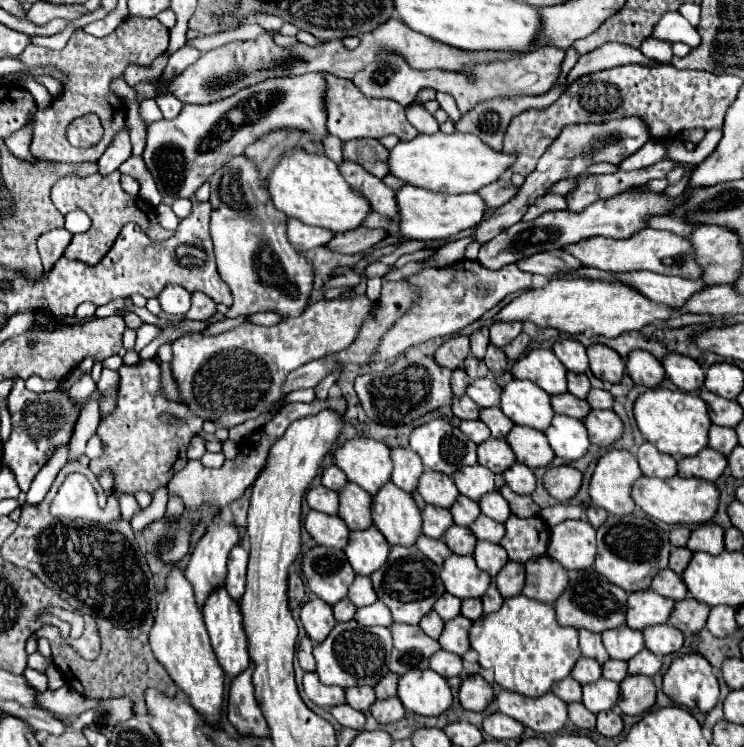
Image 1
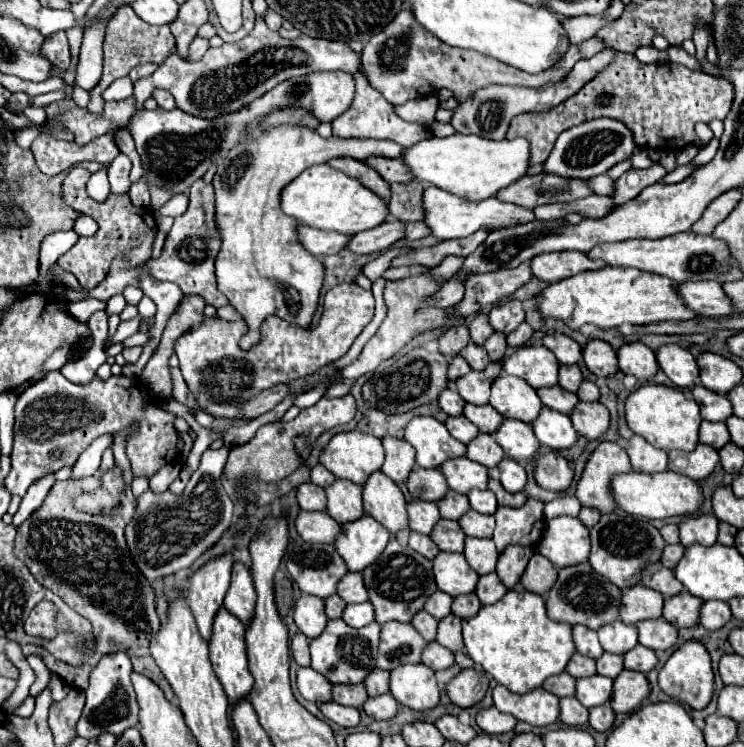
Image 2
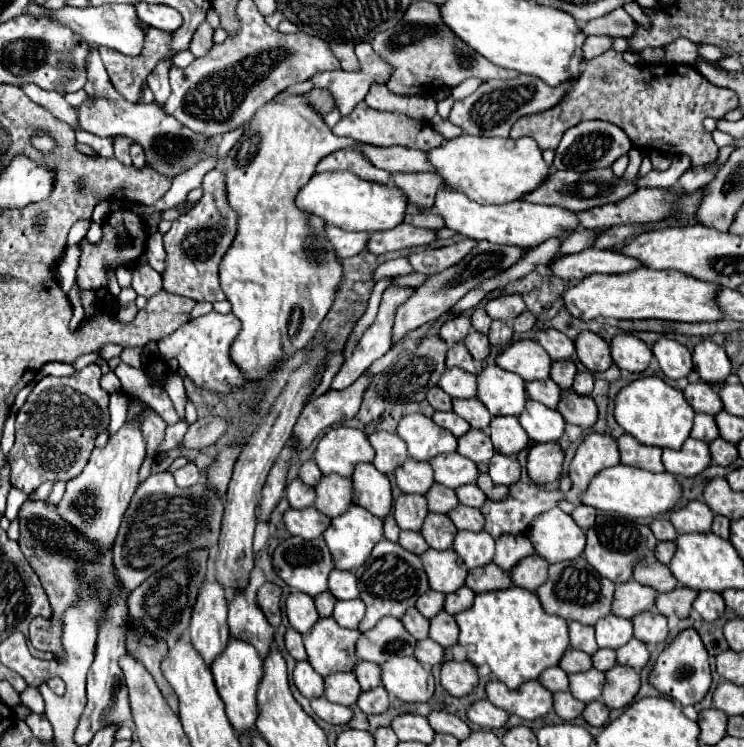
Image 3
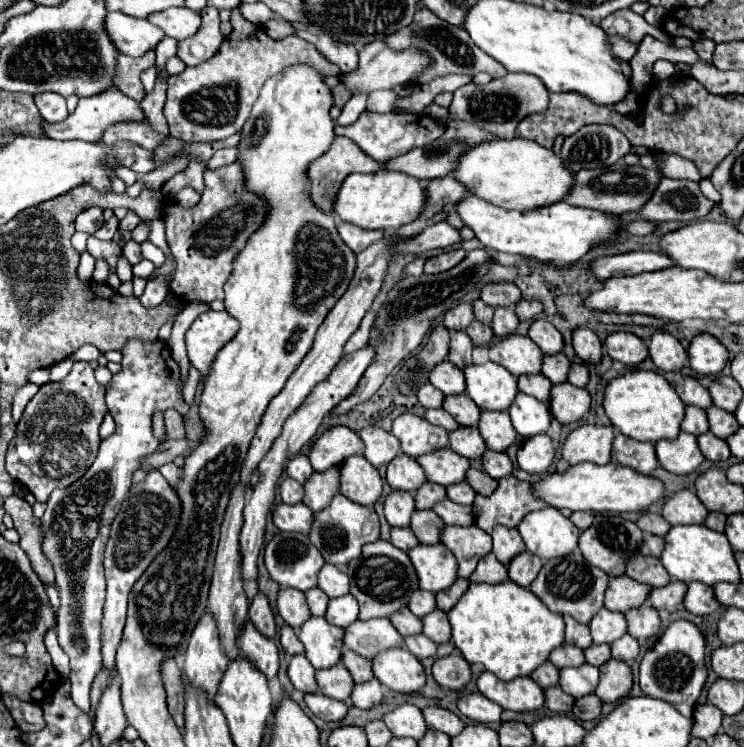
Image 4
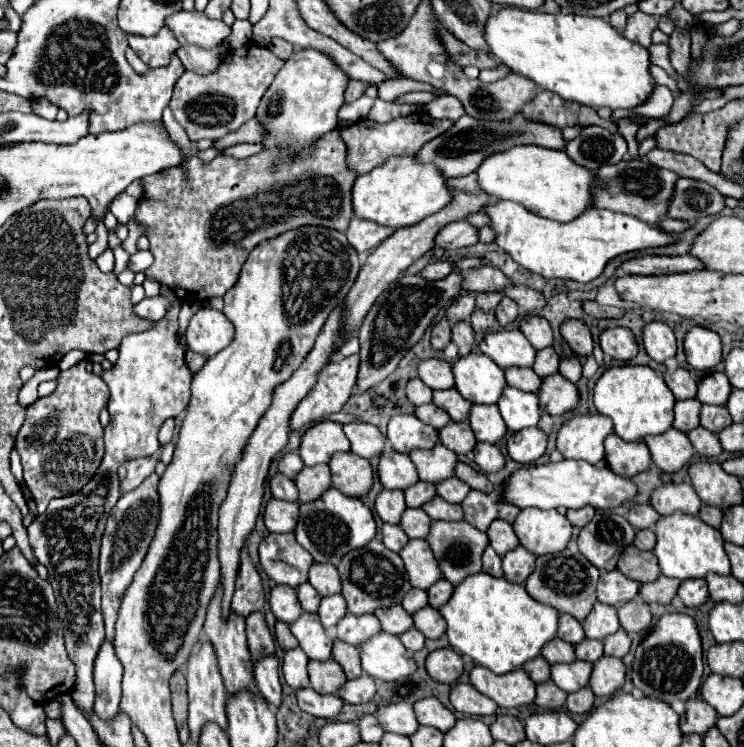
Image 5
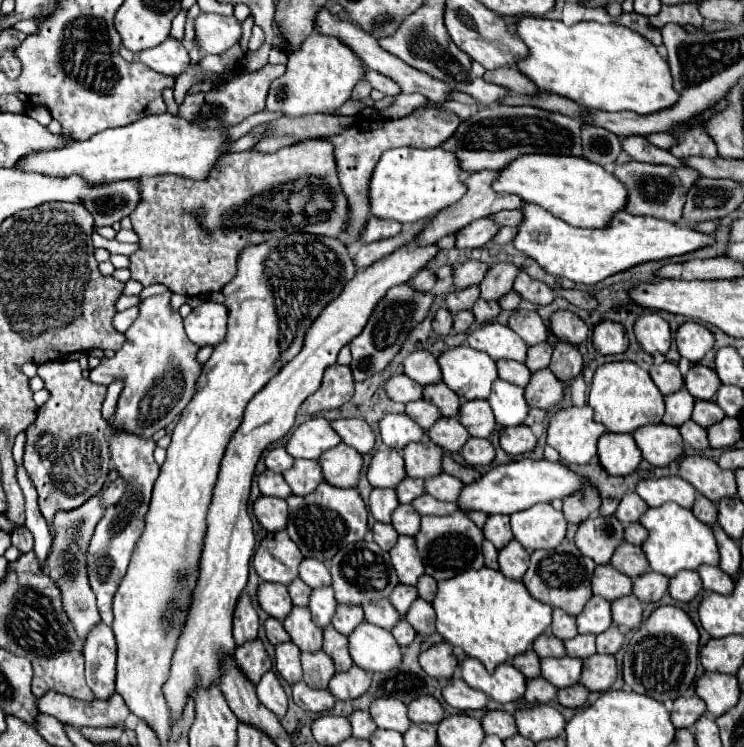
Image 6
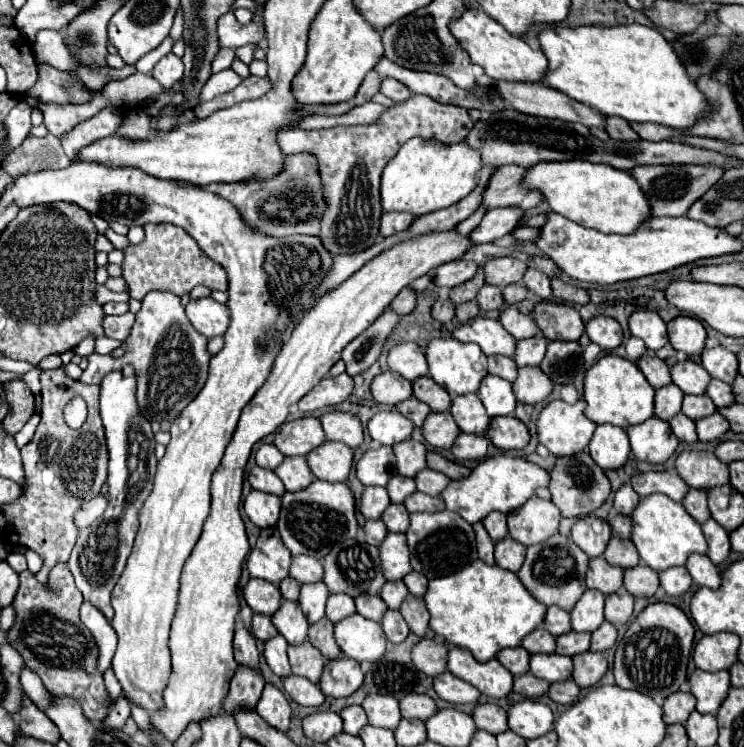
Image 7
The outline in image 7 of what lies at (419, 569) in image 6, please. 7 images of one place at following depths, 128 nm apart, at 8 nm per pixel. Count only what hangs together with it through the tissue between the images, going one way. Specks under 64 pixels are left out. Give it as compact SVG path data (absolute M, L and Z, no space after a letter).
M392 534L380 542L380 566L386 576L386 580L402 580L412 568L410 568L410 552L406 544L404 534Z

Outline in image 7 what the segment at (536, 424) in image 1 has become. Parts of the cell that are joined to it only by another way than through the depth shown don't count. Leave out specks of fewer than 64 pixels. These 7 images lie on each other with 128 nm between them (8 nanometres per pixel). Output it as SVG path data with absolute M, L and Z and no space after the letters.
M434 338L424 348L424 354L426 354L426 362L428 362L428 376L436 384L446 388L446 392L450 396L476 392L480 386L480 380L488 374L486 356L484 356L484 352L480 352L478 344L458 342L454 338Z

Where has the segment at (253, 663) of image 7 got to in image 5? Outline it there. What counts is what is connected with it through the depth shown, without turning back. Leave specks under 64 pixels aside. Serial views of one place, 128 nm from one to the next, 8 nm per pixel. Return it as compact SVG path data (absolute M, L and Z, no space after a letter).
M246 550L242 552L242 564L238 570L236 578L236 592L232 598L232 612L248 618L252 612L260 610L260 604L264 604L264 592L262 592L262 582L260 576L250 562Z

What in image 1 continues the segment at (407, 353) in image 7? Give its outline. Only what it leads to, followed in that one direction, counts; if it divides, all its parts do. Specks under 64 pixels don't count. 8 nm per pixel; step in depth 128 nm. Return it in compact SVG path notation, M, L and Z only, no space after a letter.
M490 378L472 380L466 388L466 396L470 396L480 408L492 408L500 402L500 386Z

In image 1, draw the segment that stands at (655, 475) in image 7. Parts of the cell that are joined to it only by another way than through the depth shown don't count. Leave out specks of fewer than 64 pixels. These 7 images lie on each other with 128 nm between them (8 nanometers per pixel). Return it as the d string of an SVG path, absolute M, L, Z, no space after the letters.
M712 522L700 524L692 530L692 536L688 538L686 544L692 552L710 552L710 554L720 554L724 550L724 530Z

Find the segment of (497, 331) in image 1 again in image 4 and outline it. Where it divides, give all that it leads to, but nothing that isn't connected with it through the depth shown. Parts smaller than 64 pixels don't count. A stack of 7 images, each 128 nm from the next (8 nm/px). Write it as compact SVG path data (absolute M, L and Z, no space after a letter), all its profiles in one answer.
M490 282L480 288L480 298L488 306L498 308L498 306L514 306L522 296L514 282Z

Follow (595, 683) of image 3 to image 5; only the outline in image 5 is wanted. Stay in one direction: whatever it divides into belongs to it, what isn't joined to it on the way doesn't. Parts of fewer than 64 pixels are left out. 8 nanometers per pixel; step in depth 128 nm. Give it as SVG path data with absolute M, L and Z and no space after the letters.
M584 660L550 666L550 680L564 692L576 692L576 690L588 686L590 674L592 674L592 664L588 664Z

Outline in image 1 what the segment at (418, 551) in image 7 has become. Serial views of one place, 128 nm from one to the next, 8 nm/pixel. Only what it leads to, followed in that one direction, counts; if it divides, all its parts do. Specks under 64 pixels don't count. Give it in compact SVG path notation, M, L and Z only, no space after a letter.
M484 540L476 542L472 556L474 556L478 568L488 572L492 578L508 562L508 554L504 552L504 548L500 548L500 544L492 544L492 542L484 542Z

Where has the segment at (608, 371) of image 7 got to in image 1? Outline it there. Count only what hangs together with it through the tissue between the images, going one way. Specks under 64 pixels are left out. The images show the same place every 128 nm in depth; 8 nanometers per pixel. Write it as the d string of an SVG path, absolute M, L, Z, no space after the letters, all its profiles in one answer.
M652 388L640 394L634 400L634 420L638 430L642 432L644 440L654 444L660 452L678 456L696 456L708 444L708 406L702 398L680 392L680 390L666 390L666 388Z

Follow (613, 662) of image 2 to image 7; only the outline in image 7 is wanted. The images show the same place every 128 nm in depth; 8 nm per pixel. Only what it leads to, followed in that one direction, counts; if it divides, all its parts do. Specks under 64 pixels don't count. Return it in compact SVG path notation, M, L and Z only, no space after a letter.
M566 632L556 638L556 652L564 656L576 656L590 650L590 632Z

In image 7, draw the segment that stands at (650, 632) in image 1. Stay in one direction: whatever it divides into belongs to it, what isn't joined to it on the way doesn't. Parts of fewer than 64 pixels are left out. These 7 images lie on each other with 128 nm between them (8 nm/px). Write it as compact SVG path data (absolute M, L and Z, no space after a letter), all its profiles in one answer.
M616 592L612 596L606 596L604 602L604 616L612 624L626 624L632 618L634 610L634 596L628 592Z

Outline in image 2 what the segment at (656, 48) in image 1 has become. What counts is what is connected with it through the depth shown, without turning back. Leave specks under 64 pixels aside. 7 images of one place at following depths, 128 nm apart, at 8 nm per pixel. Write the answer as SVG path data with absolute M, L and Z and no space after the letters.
M644 46L644 48L638 48L638 52L634 54L640 62L644 64L660 64L660 62L666 62L668 60L668 54L666 50L656 50L654 46Z

